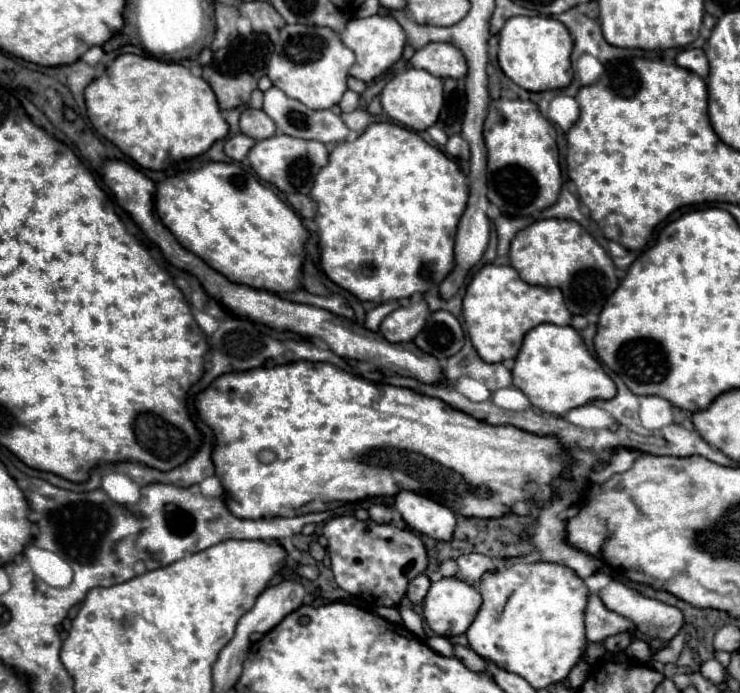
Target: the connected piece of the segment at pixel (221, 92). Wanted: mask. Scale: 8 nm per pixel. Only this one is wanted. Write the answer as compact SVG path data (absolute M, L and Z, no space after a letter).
M205 66L203 78L213 88L221 110L231 110L231 108L249 104L249 96L257 88L257 78L249 72L243 72L237 76L223 76L215 72L211 66Z

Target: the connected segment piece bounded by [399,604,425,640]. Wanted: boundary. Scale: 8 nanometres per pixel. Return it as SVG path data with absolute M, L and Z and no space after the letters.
M399 604L399 614L401 614L401 618L403 618L403 624L405 624L413 634L417 634L421 640L425 640L425 634L423 634L423 620L421 620L421 616L415 614L409 606L403 606L403 604Z

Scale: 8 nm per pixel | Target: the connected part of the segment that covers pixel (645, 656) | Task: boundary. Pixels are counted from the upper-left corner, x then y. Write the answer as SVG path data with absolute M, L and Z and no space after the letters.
M633 640L627 648L627 654L629 654L629 658L635 658L639 662L649 662L651 660L651 648L643 640Z

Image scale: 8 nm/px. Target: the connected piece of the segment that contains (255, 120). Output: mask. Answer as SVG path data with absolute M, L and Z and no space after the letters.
M245 108L241 112L239 118L239 128L245 136L251 136L253 140L259 138L269 138L271 134L277 132L275 124L271 122L271 118L263 112L263 110L255 110L255 108Z

